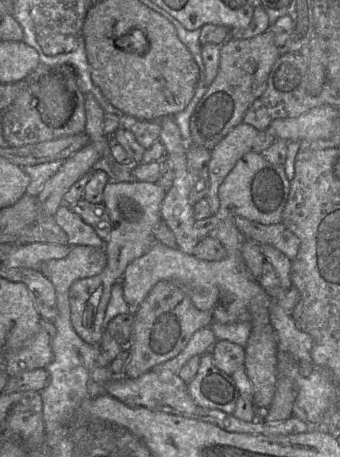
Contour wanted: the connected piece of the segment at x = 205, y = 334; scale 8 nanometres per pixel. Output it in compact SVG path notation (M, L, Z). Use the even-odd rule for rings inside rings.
M208 326L196 331L185 348L172 359L158 365L152 370L159 372L170 371L178 374L180 369L194 356L203 355L215 344L217 338L213 329Z

